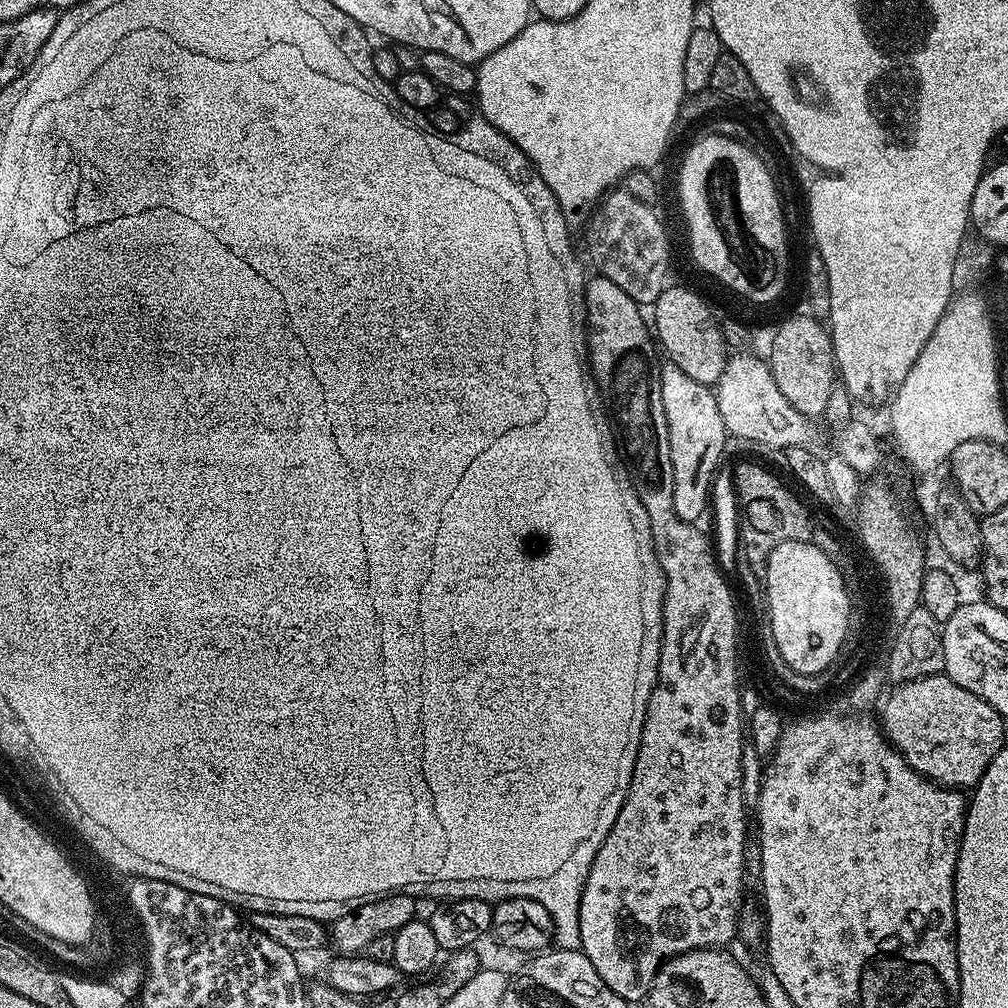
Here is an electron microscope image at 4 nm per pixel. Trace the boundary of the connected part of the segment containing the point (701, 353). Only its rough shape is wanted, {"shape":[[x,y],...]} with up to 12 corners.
{"shape":[[688,288],[656,299],[655,339],[694,382],[715,385],[730,349]]}

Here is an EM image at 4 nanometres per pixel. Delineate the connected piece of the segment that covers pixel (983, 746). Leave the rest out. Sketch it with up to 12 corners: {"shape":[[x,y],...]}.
{"shape":[[943,674],[896,684],[880,712],[915,772],[975,789],[1005,717]]}

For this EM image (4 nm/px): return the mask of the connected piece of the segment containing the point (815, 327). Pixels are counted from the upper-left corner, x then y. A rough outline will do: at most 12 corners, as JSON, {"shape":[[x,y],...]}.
{"shape":[[788,316],[766,353],[778,390],[823,417],[837,385],[832,333]]}

